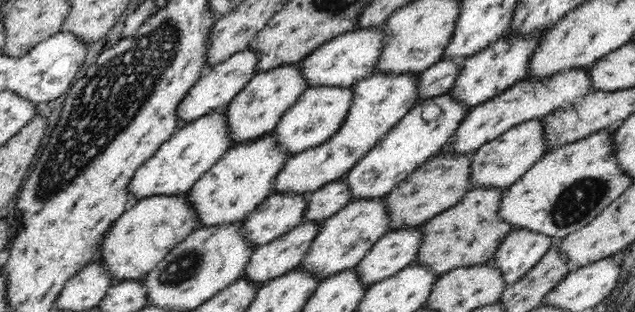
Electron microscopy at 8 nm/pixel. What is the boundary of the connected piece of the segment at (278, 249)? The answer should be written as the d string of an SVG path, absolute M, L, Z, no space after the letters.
M304 220L298 227L281 235L270 243L255 247L250 263L246 265L248 278L266 283L290 269L300 266L316 235L320 233L323 221Z

